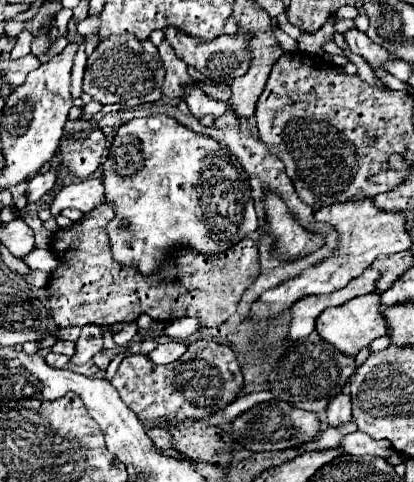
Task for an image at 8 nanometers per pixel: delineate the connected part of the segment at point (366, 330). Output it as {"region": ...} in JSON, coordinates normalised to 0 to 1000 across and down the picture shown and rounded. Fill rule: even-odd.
{"region":[[[884,610],[860,614],[855,622],[841,622],[826,635],[787,639],[768,664],[763,664],[763,689],[773,701],[792,714],[802,714],[812,726],[821,726],[831,739],[860,739],[874,722],[884,722],[903,701],[918,701],[932,693],[932,664],[918,651],[913,610]]]}

